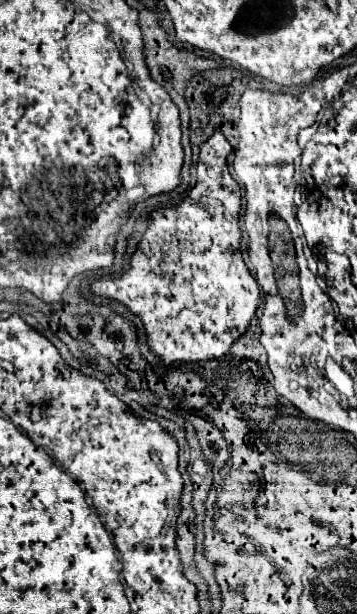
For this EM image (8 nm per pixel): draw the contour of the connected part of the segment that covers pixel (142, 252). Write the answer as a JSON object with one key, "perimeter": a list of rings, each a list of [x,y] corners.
{"perimeter":[[[217,130],[203,146],[197,164],[197,184],[189,196],[175,208],[163,208],[151,214],[151,224],[137,244],[131,268],[115,280],[99,280],[91,290],[99,296],[123,302],[135,316],[141,316],[149,334],[149,348],[161,356],[165,364],[201,362],[221,358],[231,344],[247,330],[251,316],[259,304],[259,286],[243,262],[241,252],[241,190],[227,168],[227,156],[233,148]]]}

